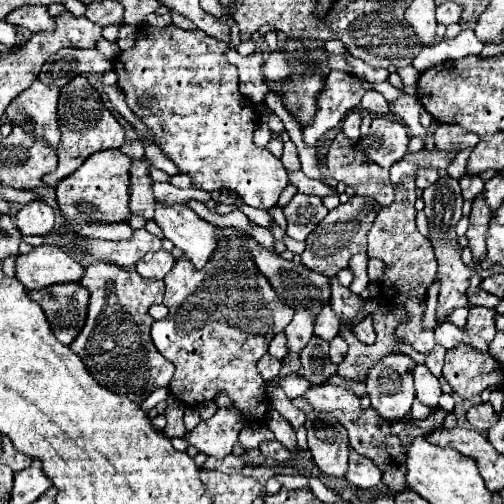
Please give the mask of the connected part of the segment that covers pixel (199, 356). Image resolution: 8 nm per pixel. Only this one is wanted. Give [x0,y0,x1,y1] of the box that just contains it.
[152,244,292,422]

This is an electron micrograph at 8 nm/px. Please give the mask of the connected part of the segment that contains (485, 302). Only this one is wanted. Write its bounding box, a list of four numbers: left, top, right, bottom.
[468,292,500,308]

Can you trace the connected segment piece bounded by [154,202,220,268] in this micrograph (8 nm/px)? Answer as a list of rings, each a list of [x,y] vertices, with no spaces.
[[[156,202],[154,222],[162,228],[164,236],[174,242],[196,268],[202,268],[216,250],[220,240],[218,228],[204,222],[196,212],[184,204],[162,204]]]

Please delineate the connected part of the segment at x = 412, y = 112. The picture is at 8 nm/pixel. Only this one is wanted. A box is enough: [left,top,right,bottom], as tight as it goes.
[390,96,426,138]

